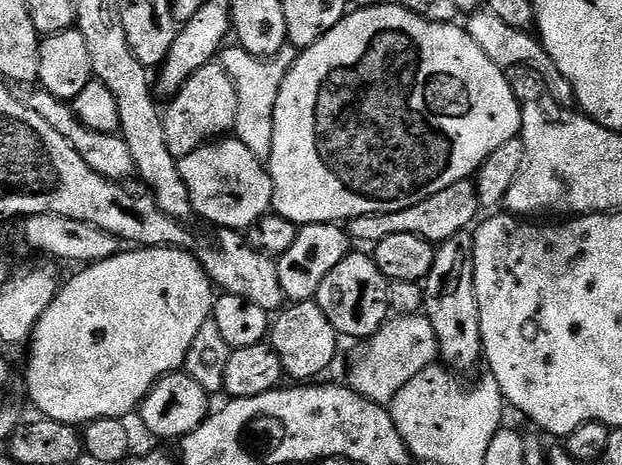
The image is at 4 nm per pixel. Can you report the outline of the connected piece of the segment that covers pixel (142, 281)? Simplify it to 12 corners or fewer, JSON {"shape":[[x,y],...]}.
{"shape":[[190,249],[78,271],[36,323],[41,416],[129,418],[216,286]]}

